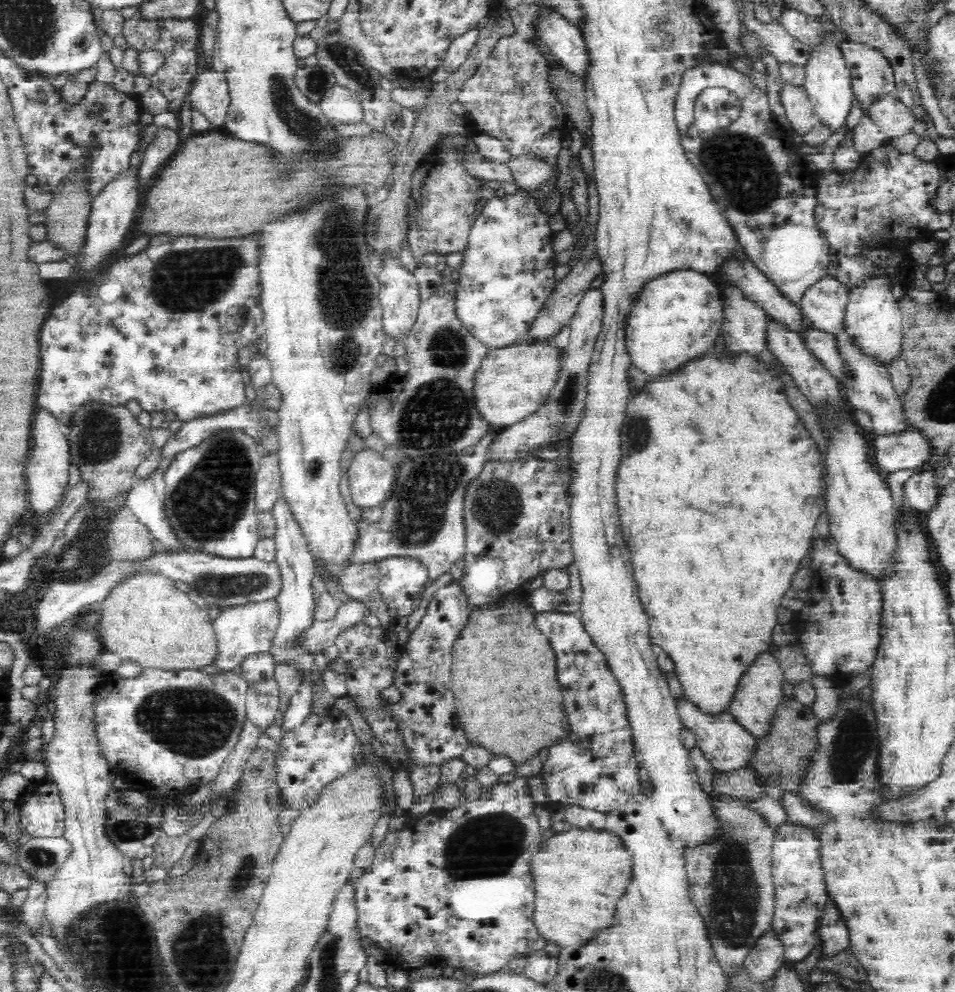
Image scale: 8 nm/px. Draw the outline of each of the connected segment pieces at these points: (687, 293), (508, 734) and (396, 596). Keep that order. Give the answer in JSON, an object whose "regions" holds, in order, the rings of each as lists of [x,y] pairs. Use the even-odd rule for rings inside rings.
{"regions":[[[[670,270],[652,276],[640,286],[628,306],[622,335],[631,364],[652,377],[668,374],[712,350],[720,324],[722,301],[716,284],[695,270]]],[[[513,599],[500,606],[493,601],[471,608],[468,626],[462,630],[460,638],[456,638],[452,654],[455,707],[468,740],[485,746],[493,755],[509,756],[516,765],[537,756],[542,748],[549,747],[558,738],[568,736],[570,730],[562,706],[562,690],[556,680],[556,654],[550,639],[538,628],[535,614],[531,605]],[[502,654],[506,654],[506,660],[510,658],[510,664],[518,662],[518,666],[498,666]]],[[[388,557],[376,560],[373,563],[378,577],[377,589],[381,599],[388,609],[388,615],[393,619],[406,618],[412,614],[414,608],[414,598],[430,583],[428,571],[422,563],[416,559],[408,557]]]]}

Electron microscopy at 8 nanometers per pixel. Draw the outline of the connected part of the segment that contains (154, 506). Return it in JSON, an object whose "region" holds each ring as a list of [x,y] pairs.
{"region":[[[155,472],[149,479],[135,481],[128,490],[125,504],[131,508],[131,511],[137,516],[137,519],[144,524],[148,530],[149,537],[159,540],[162,543],[166,553],[193,553],[196,551],[186,547],[180,541],[180,535],[176,535],[176,529],[172,528],[172,523],[168,520],[165,511],[165,484],[162,473],[156,474]]]}

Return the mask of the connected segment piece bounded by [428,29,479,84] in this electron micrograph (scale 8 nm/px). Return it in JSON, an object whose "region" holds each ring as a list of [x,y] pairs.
{"region":[[[469,30],[466,34],[456,38],[449,46],[444,64],[434,69],[428,77],[432,84],[444,82],[455,70],[460,67],[468,57],[470,50],[474,46],[479,31]]]}

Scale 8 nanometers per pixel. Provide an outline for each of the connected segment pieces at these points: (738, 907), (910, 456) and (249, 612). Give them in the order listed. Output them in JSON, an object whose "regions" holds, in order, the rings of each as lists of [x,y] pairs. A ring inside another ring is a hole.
{"regions":[[[[718,794],[716,798],[710,797],[708,800],[708,805],[710,805],[710,817],[716,821],[716,832],[714,832],[710,838],[706,838],[704,842],[700,842],[700,844],[696,844],[696,846],[685,846],[683,850],[684,860],[686,860],[685,870],[688,870],[687,876],[688,880],[690,880],[689,894],[692,896],[692,903],[694,904],[694,907],[698,909],[700,915],[704,917],[710,943],[712,943],[712,947],[714,947],[714,951],[716,953],[716,958],[724,971],[730,968],[730,964],[743,964],[745,962],[746,955],[755,946],[756,940],[758,940],[762,934],[765,934],[766,930],[771,929],[773,913],[775,912],[775,887],[771,872],[771,852],[776,836],[776,829],[770,826],[768,819],[764,818],[764,815],[751,805],[752,801],[754,800],[744,798],[743,796],[728,796],[728,794]]],[[[905,424],[902,431],[875,436],[875,451],[879,471],[920,470],[934,454],[932,442],[920,429]]],[[[272,599],[244,606],[226,607],[213,618],[212,624],[217,646],[212,664],[220,673],[228,673],[236,666],[241,666],[245,658],[271,650],[279,625],[279,605]]]]}

